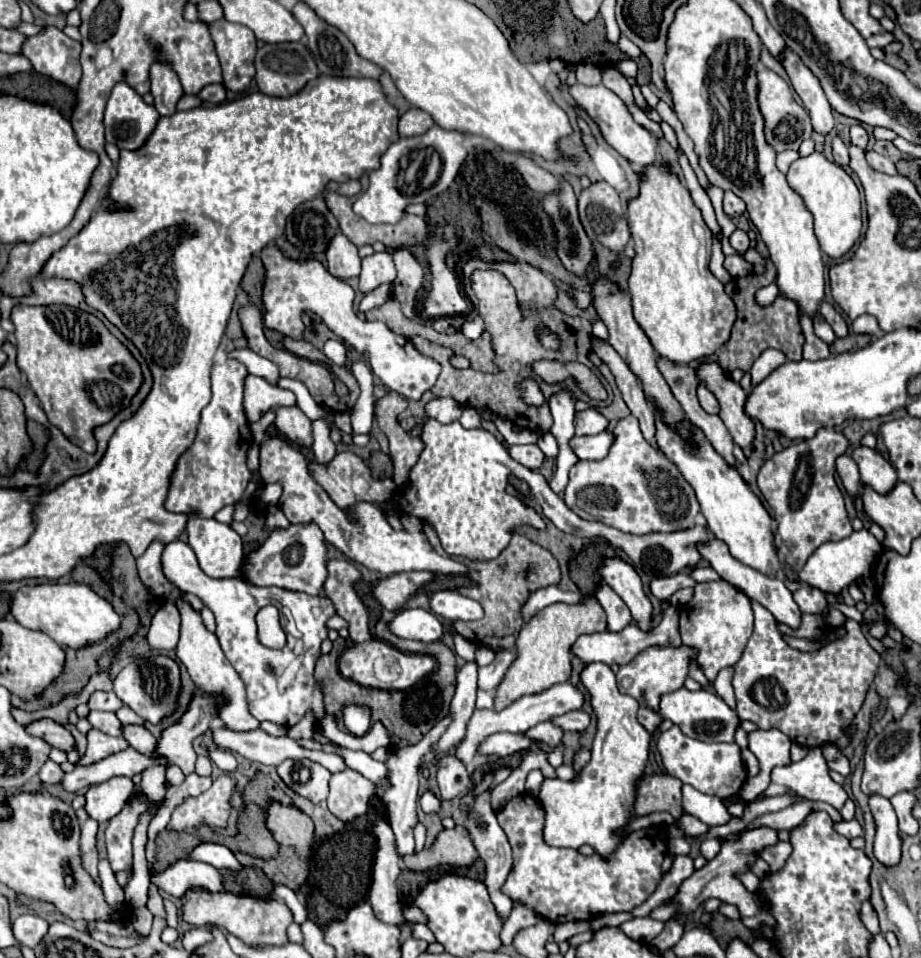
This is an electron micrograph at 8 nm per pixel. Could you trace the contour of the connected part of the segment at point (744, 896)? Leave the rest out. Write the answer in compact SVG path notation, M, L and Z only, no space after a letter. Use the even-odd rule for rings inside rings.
M759 826L759 828L751 828L751 830L743 830L739 832L737 840L723 840L719 854L709 860L703 868L695 870L687 880L683 880L679 884L677 894L671 898L671 902L679 904L679 912L681 914L691 914L697 908L701 908L707 900L717 898L721 902L729 902L735 904L741 912L741 916L755 916L759 912L759 906L755 904L753 896L745 890L745 886L739 882L739 878L735 876L737 872L747 872L751 870L753 862L759 858L759 852L767 846L775 846L777 844L777 830L767 828L767 826Z

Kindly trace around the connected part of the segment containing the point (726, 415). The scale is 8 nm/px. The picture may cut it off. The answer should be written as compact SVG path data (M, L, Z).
M701 360L701 364L697 366L697 378L717 396L721 406L719 418L727 426L735 444L741 448L749 448L755 436L755 424L743 410L747 398L743 388L733 382L717 362L711 360Z

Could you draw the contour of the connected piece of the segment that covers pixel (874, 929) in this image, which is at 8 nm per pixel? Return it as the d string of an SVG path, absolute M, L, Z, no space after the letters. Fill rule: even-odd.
M865 902L865 904L861 906L861 912L859 912L859 916L861 916L861 922L865 924L865 928L867 928L871 934L877 934L877 932L879 932L877 914L875 914L875 910L873 910L873 906L871 906L869 902Z

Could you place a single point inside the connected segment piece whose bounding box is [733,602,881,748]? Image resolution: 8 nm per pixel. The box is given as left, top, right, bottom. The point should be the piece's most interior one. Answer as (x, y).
(810, 696)

